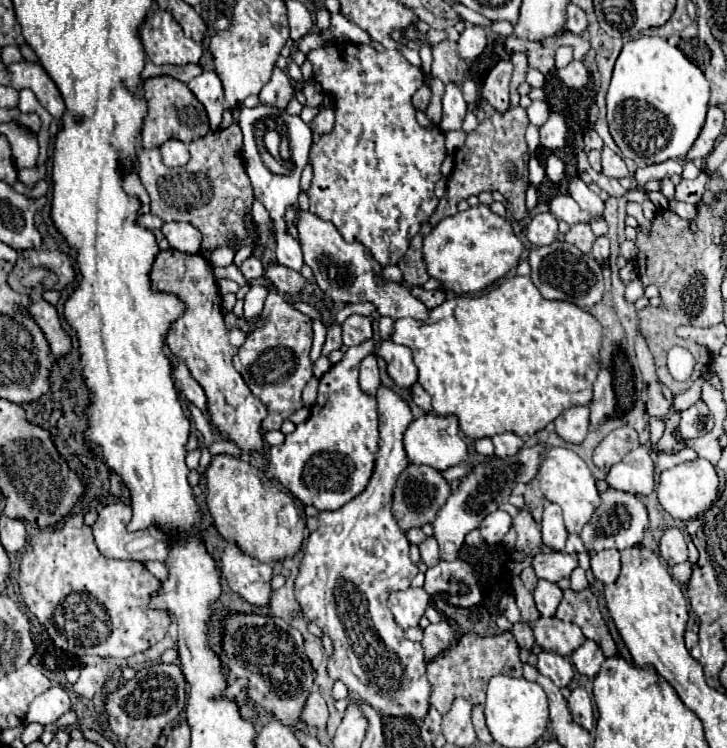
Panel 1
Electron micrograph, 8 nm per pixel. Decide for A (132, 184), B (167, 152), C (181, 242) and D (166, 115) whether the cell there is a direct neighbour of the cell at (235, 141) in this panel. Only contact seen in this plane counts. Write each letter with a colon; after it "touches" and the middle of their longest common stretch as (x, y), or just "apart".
A: touches (143, 186)
B: touches (178, 166)
C: touches (191, 224)
D: touches (148, 148)

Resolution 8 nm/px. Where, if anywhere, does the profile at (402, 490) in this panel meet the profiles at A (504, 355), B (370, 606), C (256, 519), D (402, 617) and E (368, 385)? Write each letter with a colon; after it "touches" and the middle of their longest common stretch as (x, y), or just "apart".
A: touches (426, 465)
B: touches (392, 501)
C: apart
D: apart
E: apart

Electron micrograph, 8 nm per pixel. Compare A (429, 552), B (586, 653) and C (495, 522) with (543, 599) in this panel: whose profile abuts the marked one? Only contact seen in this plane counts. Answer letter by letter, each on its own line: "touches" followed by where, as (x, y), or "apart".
A: apart
B: apart
C: apart

